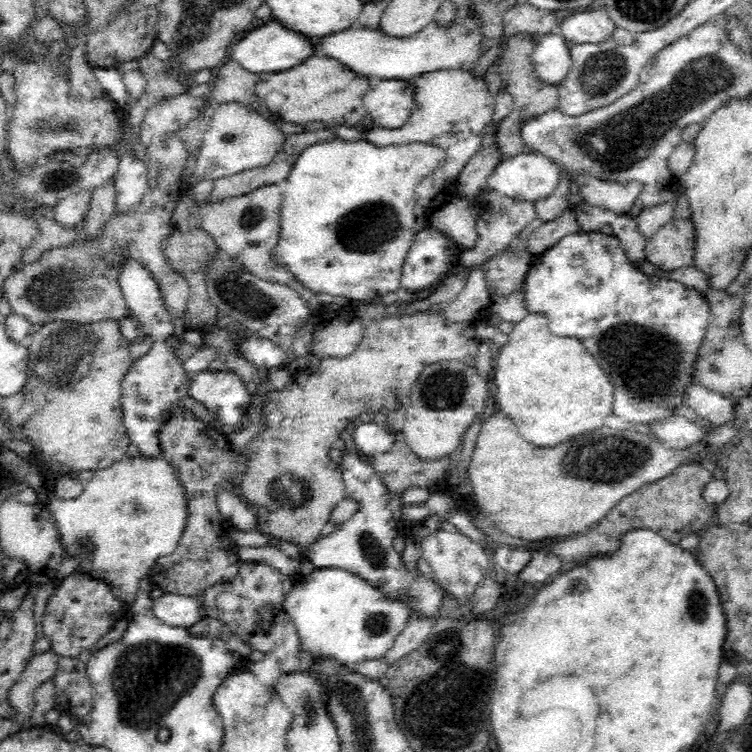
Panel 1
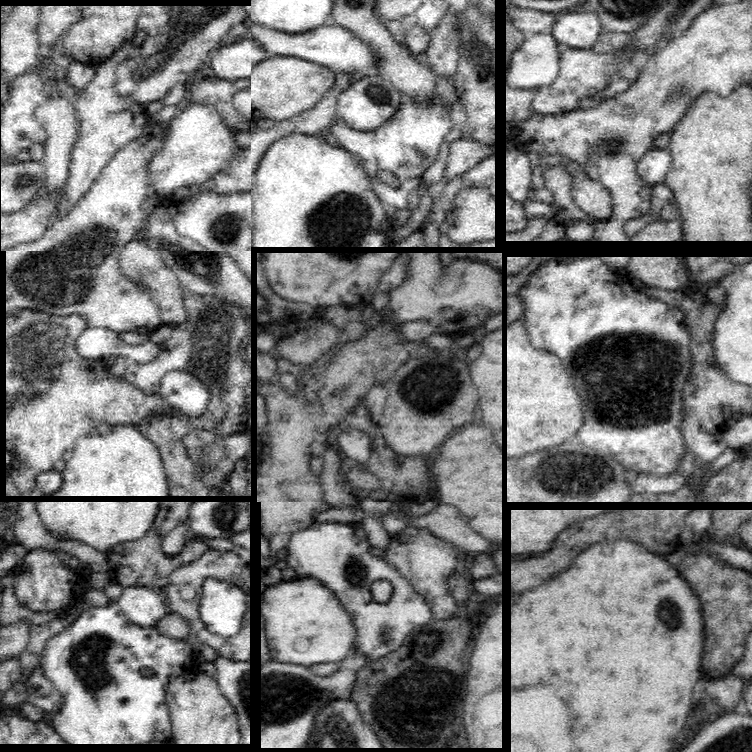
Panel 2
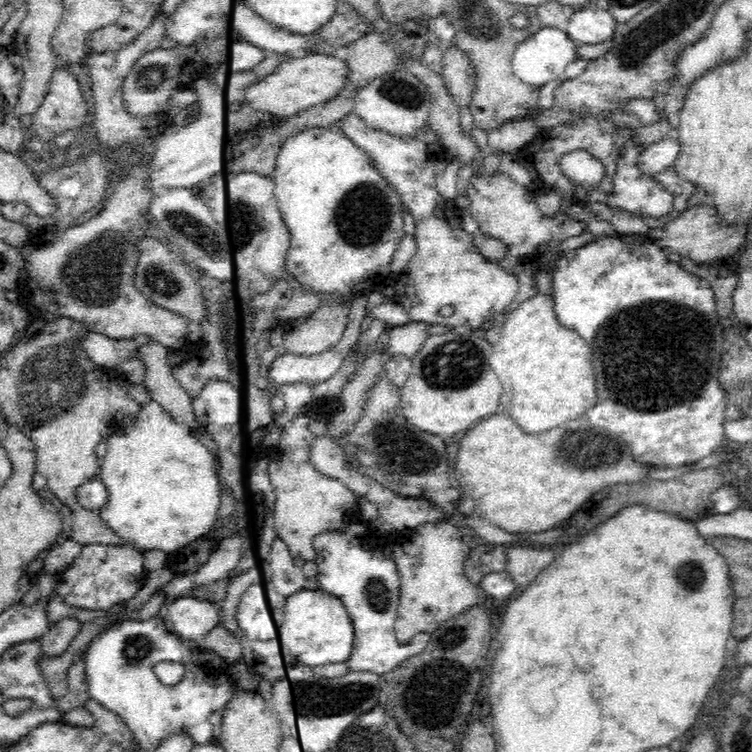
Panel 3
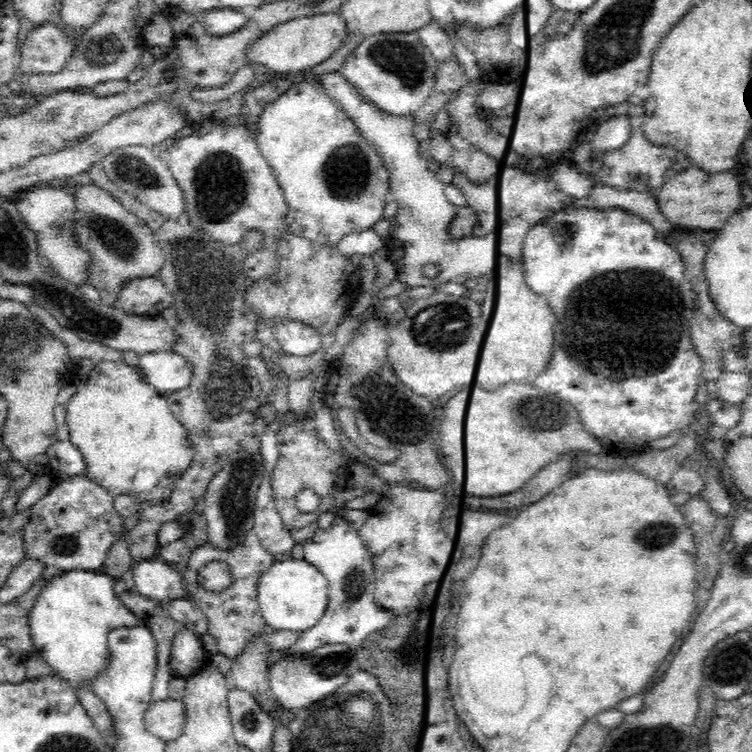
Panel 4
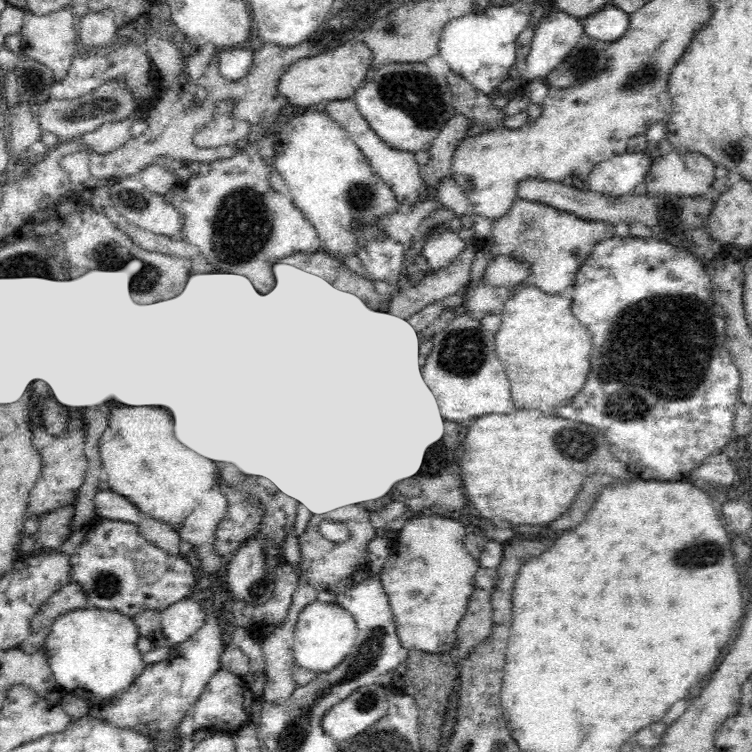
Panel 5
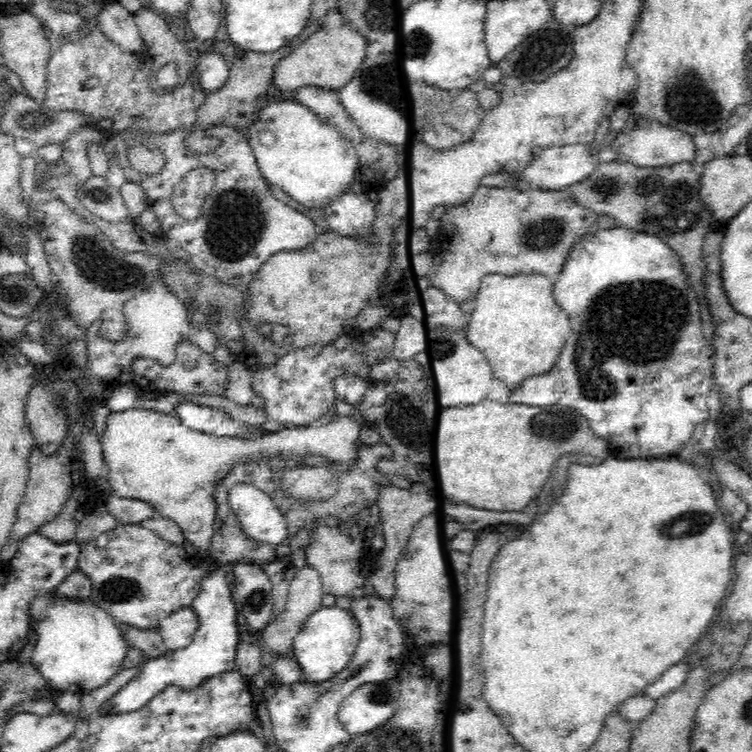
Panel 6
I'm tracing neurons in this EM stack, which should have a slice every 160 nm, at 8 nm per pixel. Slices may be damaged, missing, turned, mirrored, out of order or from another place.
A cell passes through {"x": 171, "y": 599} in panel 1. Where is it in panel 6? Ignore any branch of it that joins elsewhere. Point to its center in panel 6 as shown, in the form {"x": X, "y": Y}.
{"x": 177, "y": 631}

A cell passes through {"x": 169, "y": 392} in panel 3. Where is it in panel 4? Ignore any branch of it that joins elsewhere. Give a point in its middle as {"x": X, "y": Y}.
{"x": 122, "y": 246}

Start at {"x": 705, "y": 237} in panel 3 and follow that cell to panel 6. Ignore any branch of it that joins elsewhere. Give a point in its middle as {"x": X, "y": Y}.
{"x": 728, "y": 184}

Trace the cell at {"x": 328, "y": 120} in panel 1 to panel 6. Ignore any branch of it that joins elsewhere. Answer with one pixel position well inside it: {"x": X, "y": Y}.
{"x": 331, "y": 57}

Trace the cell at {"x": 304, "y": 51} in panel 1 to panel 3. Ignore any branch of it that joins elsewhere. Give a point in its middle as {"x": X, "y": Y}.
{"x": 238, "y": 56}

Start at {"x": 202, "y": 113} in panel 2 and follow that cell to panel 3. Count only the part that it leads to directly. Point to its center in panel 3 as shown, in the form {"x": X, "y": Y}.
{"x": 185, "y": 156}

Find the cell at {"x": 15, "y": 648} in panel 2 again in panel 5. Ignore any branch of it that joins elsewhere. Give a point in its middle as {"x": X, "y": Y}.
{"x": 73, "y": 597}

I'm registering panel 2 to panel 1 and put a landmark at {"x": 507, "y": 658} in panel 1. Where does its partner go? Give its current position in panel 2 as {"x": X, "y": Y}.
{"x": 478, "y": 664}

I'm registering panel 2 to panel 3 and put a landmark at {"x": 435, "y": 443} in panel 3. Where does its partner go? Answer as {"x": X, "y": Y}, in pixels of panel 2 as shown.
{"x": 417, "y": 452}

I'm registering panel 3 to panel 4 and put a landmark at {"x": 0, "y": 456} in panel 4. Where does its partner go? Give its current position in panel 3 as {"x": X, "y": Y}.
{"x": 37, "y": 500}

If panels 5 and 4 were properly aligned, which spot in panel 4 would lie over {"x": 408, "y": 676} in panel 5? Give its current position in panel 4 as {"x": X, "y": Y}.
{"x": 378, "y": 643}

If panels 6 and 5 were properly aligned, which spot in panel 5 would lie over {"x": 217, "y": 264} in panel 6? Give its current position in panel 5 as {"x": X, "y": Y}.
{"x": 225, "y": 265}

